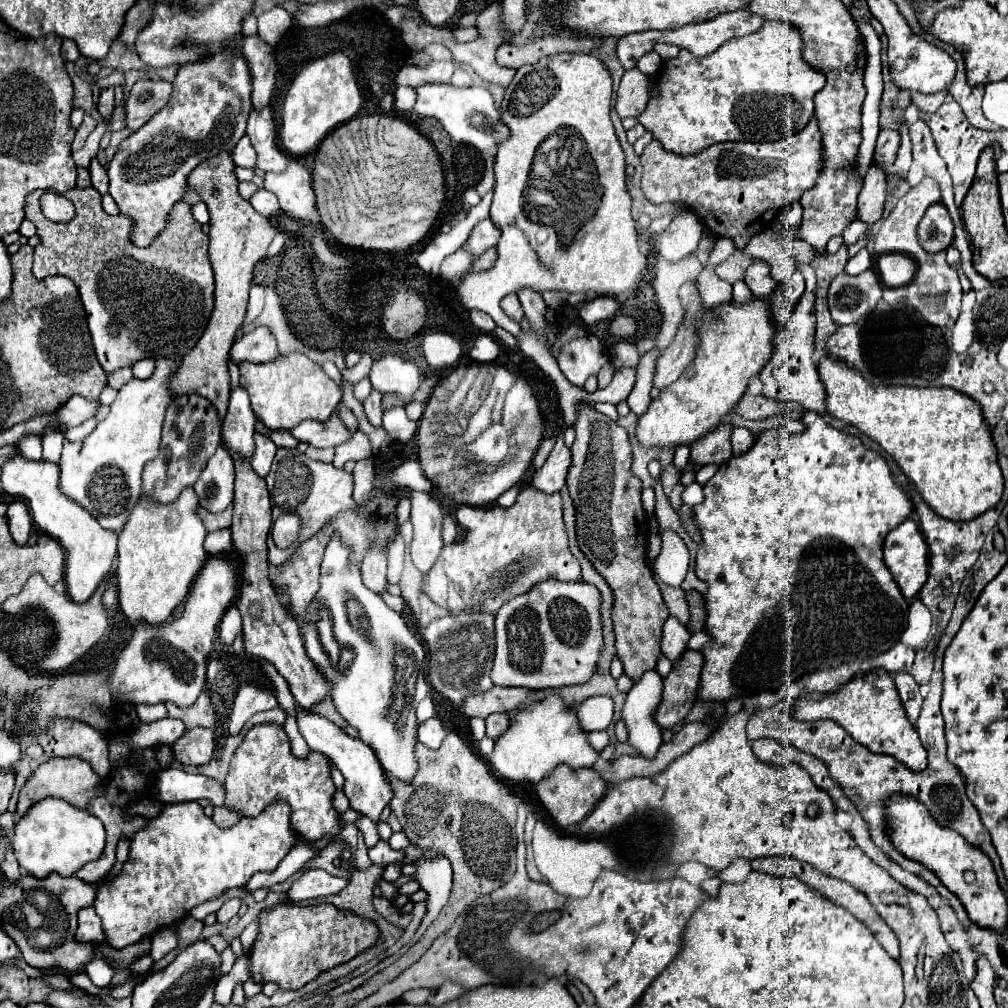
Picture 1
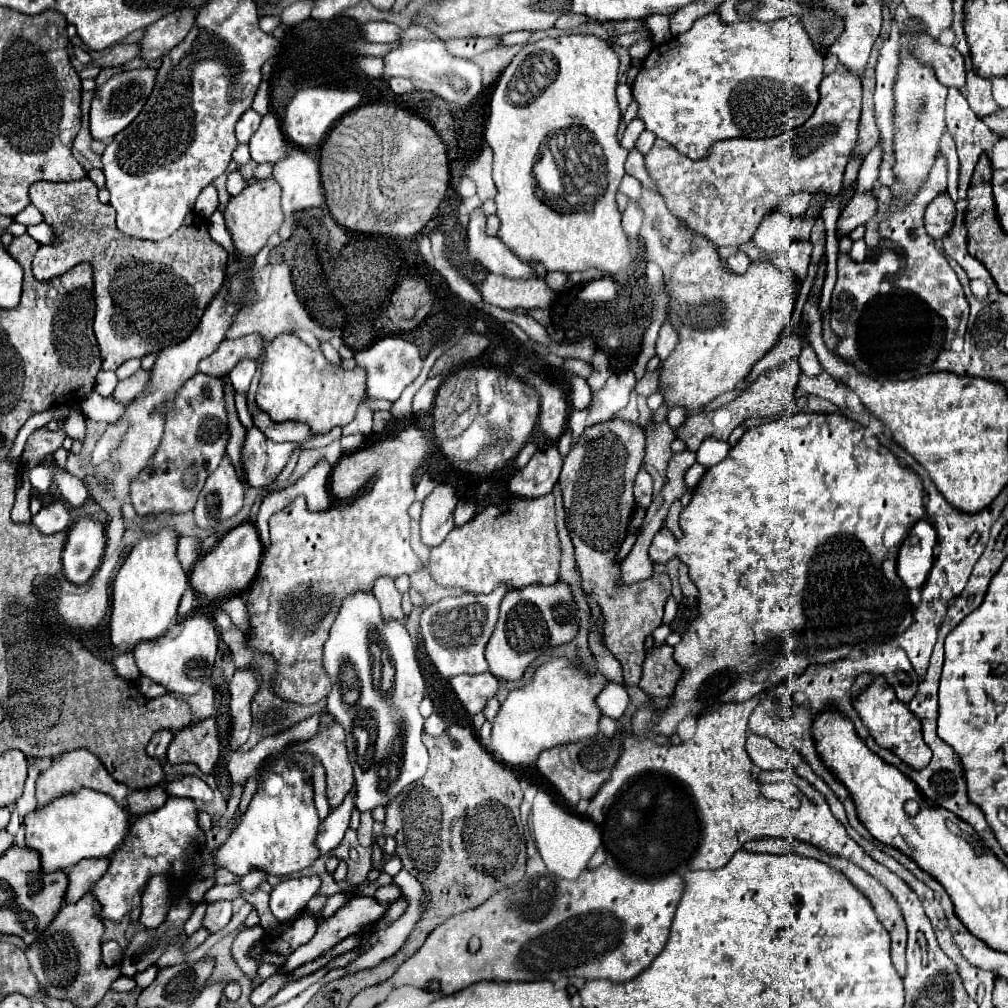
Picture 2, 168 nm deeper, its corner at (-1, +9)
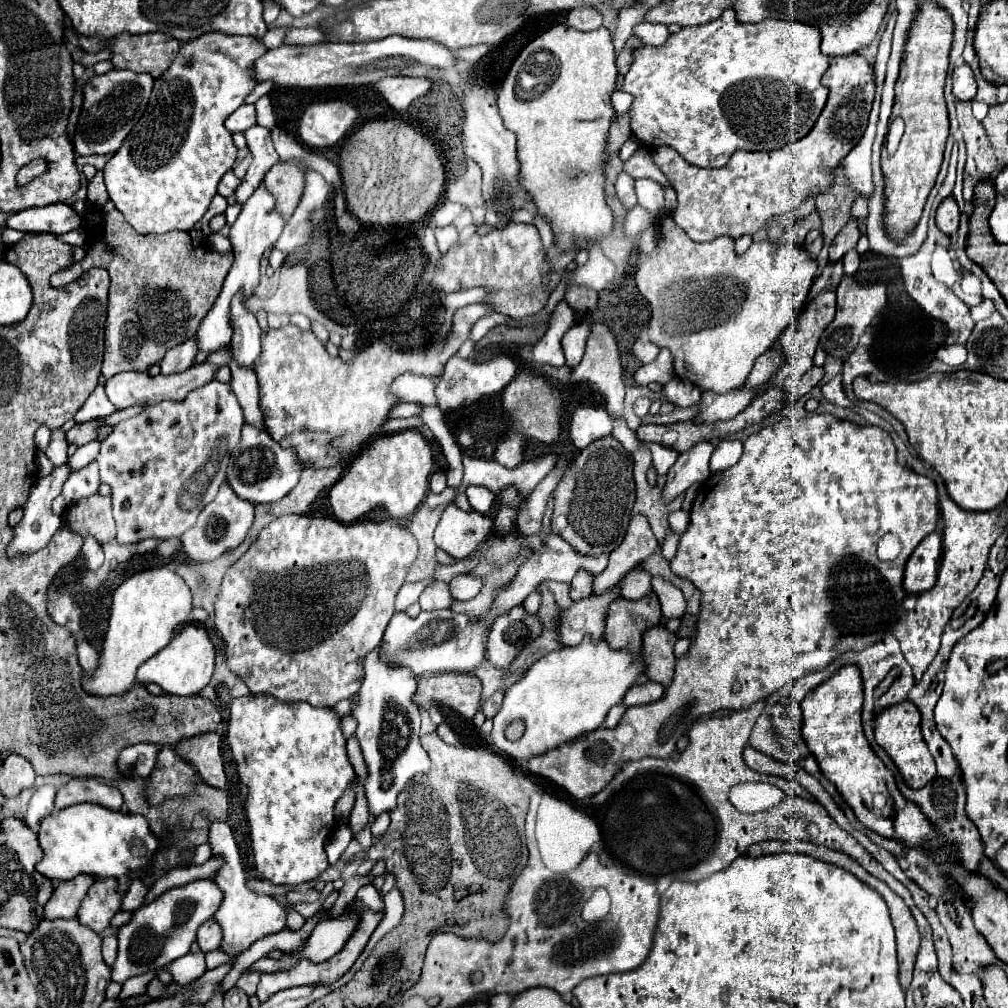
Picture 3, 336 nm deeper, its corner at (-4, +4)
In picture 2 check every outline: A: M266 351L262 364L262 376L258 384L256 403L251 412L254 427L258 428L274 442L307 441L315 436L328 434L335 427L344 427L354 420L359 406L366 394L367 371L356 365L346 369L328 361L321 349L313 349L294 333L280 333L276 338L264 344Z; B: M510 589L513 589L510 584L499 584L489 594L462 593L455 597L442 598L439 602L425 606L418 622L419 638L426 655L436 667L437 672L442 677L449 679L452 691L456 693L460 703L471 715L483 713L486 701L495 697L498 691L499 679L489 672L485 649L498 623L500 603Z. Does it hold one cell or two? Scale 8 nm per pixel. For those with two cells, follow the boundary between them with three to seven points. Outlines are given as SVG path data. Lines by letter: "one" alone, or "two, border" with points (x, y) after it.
A: two, border (256, 405), (275, 421), (294, 420), (303, 422), (313, 436)
B: two, border (488, 671), (459, 673), (448, 678)

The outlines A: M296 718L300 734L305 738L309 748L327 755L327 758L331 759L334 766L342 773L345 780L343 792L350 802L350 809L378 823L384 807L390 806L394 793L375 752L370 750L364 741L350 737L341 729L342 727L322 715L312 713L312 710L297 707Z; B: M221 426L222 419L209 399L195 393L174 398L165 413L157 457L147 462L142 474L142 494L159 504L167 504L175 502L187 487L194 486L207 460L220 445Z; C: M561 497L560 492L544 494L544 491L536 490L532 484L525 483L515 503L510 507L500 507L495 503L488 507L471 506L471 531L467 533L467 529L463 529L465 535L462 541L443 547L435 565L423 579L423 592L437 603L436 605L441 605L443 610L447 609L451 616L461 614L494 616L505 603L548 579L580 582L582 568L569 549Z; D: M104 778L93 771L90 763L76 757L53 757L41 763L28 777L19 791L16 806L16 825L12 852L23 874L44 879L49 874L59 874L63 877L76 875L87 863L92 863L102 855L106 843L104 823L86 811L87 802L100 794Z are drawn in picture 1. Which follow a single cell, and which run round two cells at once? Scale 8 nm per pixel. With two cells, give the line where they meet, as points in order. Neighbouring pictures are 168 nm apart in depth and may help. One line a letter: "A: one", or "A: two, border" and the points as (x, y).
A: one
B: one
C: one
D: two, border (85, 808), (78, 808), (66, 800), (51, 796), (39, 799), (24, 814), (17, 818)

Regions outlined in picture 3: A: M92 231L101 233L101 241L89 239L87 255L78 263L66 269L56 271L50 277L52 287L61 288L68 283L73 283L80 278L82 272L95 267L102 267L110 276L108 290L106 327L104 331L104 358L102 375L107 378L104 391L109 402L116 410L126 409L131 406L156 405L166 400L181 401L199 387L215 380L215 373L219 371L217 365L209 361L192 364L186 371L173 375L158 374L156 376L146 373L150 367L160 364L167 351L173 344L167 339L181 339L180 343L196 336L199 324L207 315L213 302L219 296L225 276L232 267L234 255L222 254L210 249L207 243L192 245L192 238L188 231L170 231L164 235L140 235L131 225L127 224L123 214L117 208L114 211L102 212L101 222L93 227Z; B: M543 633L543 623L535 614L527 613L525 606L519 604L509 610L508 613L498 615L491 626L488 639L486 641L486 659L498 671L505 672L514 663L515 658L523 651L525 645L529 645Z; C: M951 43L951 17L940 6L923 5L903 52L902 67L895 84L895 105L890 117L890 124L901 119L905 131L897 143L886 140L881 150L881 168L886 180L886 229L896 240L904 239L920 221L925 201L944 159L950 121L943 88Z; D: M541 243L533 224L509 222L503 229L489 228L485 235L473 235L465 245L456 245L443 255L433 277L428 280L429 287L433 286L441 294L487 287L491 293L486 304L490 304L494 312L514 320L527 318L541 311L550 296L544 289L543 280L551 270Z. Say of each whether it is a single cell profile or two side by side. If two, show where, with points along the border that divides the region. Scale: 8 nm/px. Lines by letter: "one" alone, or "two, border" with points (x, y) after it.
A: two, border (145, 372), (143, 370), (127, 370), (114, 373), (107, 380)
B: one
C: one
D: one

